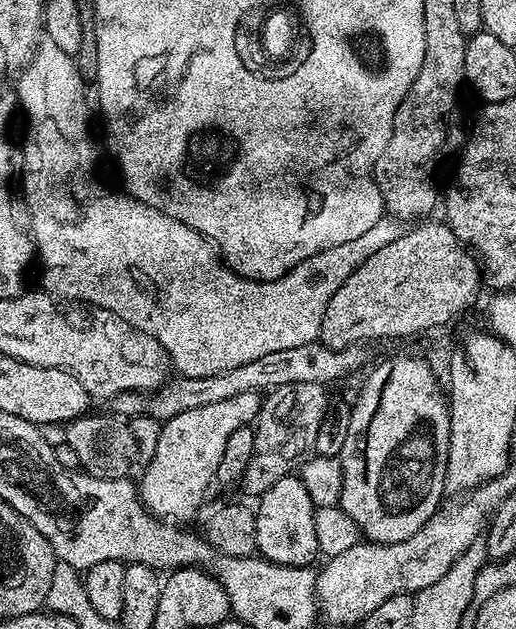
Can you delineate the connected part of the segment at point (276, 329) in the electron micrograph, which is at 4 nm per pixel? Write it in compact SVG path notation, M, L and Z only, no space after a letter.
M124 192L113 197L113 217L109 217L109 213L105 213L105 217L93 217L93 209L89 209L89 217L85 217L85 213L81 213L81 209L77 209L77 205L73 205L73 201L69 201L69 197L45 197L45 201L37 201L37 213L27 217L27 225L31 230L35 253L39 261L41 257L41 281L45 284L42 285L44 292L52 293L58 299L79 301L86 305L98 305L115 315L119 315L119 319L130 321L136 329L142 329L165 348L165 352L169 354L172 368L178 369L176 372L182 377L219 375L231 371L232 368L239 367L241 364L261 359L263 355L274 354L275 351L284 351L291 347L300 347L318 340L321 335L323 315L327 311L327 303L331 303L331 295L335 295L335 291L339 287L343 287L343 283L351 275L351 271L355 271L364 261L371 259L371 255L375 255L375 251L379 251L379 247L387 247L387 243L395 243L395 239L403 239L407 228L406 222L402 218L383 215L379 219L379 223L375 223L375 227L371 227L363 235L359 235L359 239L350 239L347 243L339 243L339 247L334 249L319 251L315 255L303 259L303 263L299 263L294 269L289 269L283 276L274 281L252 281L250 277L241 277L225 264L216 244L210 238L204 237L203 234L191 227L187 227L187 223L179 223L179 219L171 219L171 215L163 215L163 211L128 196Z

